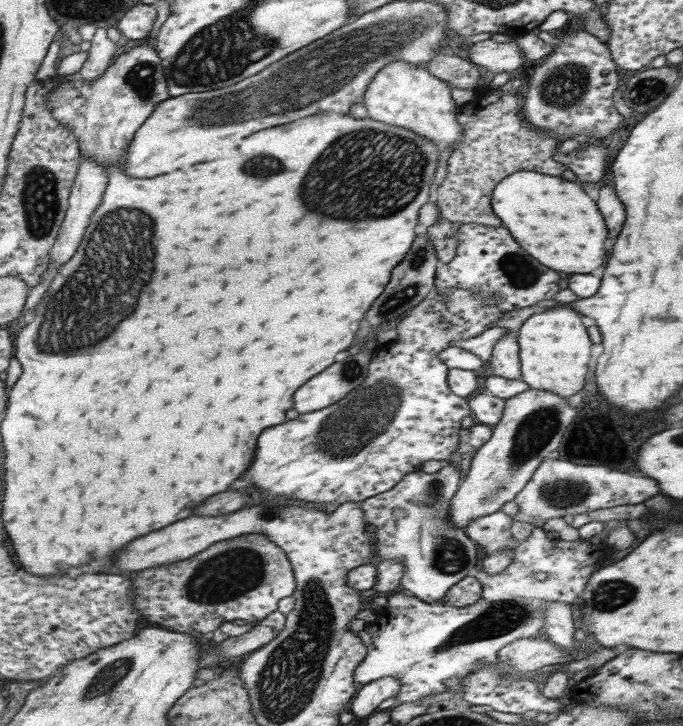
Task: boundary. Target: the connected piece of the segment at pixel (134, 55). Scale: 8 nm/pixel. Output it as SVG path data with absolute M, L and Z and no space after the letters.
M145 42L119 55L100 78L88 82L74 76L57 86L50 95L49 108L63 127L78 136L82 154L105 168L122 167L131 142L147 118L155 112L157 105L171 98L165 72L157 48Z

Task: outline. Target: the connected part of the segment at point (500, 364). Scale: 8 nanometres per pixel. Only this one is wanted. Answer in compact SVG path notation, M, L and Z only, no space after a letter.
M507 335L493 348L492 357L488 361L489 366L497 376L519 380L523 378L520 343L518 338Z

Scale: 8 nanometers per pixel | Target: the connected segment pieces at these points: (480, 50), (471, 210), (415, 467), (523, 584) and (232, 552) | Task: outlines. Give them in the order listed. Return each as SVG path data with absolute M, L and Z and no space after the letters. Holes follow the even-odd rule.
M517 33L503 43L491 39L479 41L473 44L467 52L467 58L475 65L485 67L495 75L503 71L517 70L527 62L527 57L519 45Z
M495 92L487 108L481 108L471 118L471 104L461 108L459 121L465 128L466 138L447 160L447 175L436 187L435 204L443 218L460 224L477 223L501 227L501 218L495 213L492 202L496 186L511 174L521 170L539 170L541 174L561 176L566 166L554 158L558 138L550 132L525 124L519 116L519 98Z
M481 291L481 293L477 293L477 296L475 296L475 308L477 308L477 312L463 312L463 314L459 316L458 322L457 317L448 312L448 310L445 310L445 312L443 312L443 320L441 320L439 324L431 324L429 328L417 328L415 334L413 334L413 330L411 330L411 318L404 318L399 321L396 325L399 334L398 339L376 349L376 354L370 362L369 376L361 386L349 393L343 400L328 406L326 409L299 414L296 419L289 420L289 422L285 422L285 424L281 424L281 426L275 426L275 428L269 428L269 430L265 430L265 432L261 434L261 438L259 438L259 454L257 454L255 466L251 466L251 470L245 474L243 480L255 484L255 487L259 489L261 495L265 496L264 500L295 500L295 502L309 502L318 505L318 507L324 506L327 502L335 502L341 506L346 502L361 503L368 498L377 497L378 494L386 493L388 490L393 489L394 486L397 486L407 474L420 471L421 466L423 466L427 460L447 462L451 460L462 444L461 422L463 422L463 418L467 418L467 416L473 417L473 414L468 399L460 397L451 390L449 381L451 368L443 361L441 354L443 350L447 350L447 348L452 347L453 344L458 341L471 340L471 338L479 337L479 334L490 330L495 326L497 320L503 318L505 311L497 305L497 301L495 301L495 305L489 305L487 298L493 298L493 293L491 293L491 291Z
M537 527L527 540L515 548L514 562L503 572L495 576L481 567L476 578L484 587L484 592L481 599L471 606L456 608L447 604L431 604L407 592L395 593L387 598L387 605L377 613L376 619L359 632L369 652L355 670L356 683L369 686L381 678L398 678L402 681L402 690L398 695L401 704L417 701L429 694L446 692L449 678L461 681L469 673L475 673L475 669L497 663L499 651L505 646L522 638L539 636L539 632L546 626L549 602L578 603L595 565L599 566L603 562L611 565L621 560L621 556L621 551L616 552L604 543L593 546L586 539L560 540ZM541 573L547 573L549 578L539 580L538 575Z
M245 534L235 540L219 542L207 548L203 554L197 554L195 558L189 558L185 562L145 570L135 578L134 586L137 594L136 608L144 619L172 631L207 637L218 631L225 622L243 620L252 623L267 618L271 612L279 610L284 598L294 596L298 590L294 568L286 551L263 534Z

